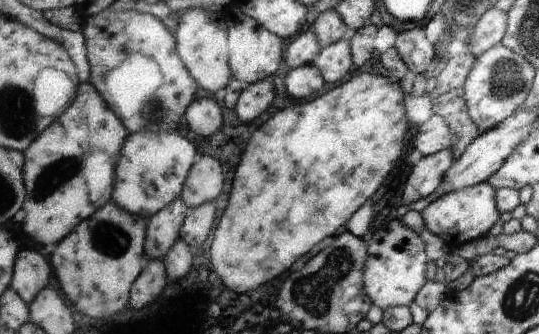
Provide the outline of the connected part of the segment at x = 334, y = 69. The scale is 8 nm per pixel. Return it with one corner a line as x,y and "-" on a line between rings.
344,38
342,42
336,42
328,48
324,48
320,52
320,56
316,56
314,64
324,72
324,78
332,84
332,82
340,82
346,80
346,74
352,70
352,74
356,72
356,62
354,62
354,54
352,54
352,42
350,38

